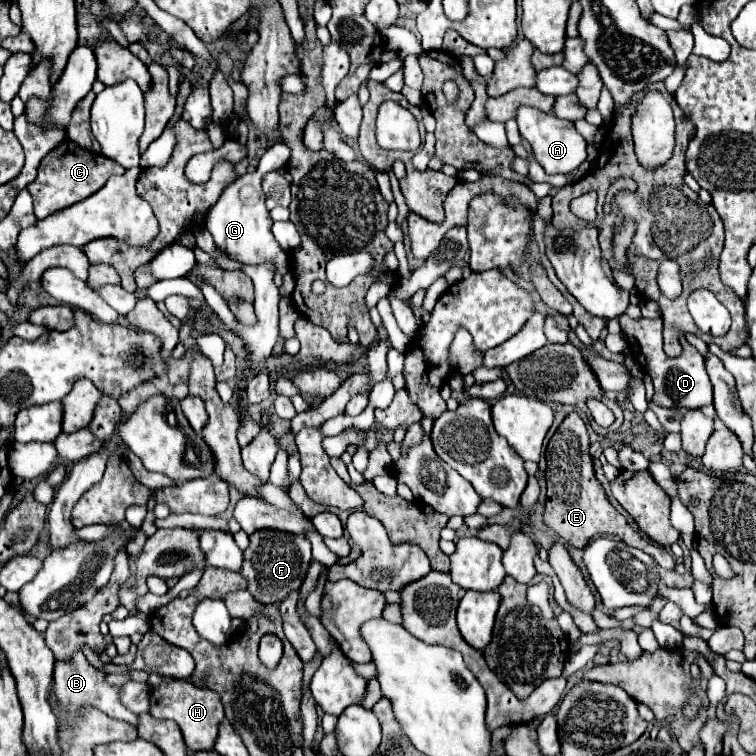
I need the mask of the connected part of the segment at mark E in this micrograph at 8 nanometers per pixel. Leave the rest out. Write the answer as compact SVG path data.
M572 411L566 415L558 431L552 435L548 449L546 449L546 481L548 481L548 499L544 507L544 525L552 529L562 541L582 549L588 541L592 541L598 535L612 535L618 537L620 541L626 541L632 547L638 547L652 555L660 567L664 569L674 569L674 557L666 551L660 549L658 545L652 545L640 537L638 531L634 531L626 519L608 503L608 497L598 483L594 475L594 465L588 453L588 431L582 421L582 417Z

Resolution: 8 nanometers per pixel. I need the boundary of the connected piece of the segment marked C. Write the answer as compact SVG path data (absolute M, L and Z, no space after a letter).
M66 139L40 161L38 175L28 185L28 191L34 197L34 213L38 219L44 219L58 211L64 211L70 205L84 201L84 197L90 197L92 193L96 193L100 189L100 185L104 185L104 181L108 181L110 175L120 175L124 171L126 169L122 165L116 165L116 161L112 161L104 155L90 153L88 149L82 149L80 145Z

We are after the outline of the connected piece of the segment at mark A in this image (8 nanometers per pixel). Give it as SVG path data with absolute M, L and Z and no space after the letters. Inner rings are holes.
M518 107L516 121L520 135L532 145L536 161L544 167L548 175L572 173L586 159L586 139L574 129L572 121L558 119L554 113L544 113L534 107Z

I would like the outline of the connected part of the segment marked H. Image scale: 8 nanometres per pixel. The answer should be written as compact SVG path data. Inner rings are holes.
M168 681L152 691L150 715L156 719L172 719L178 723L188 751L210 751L216 741L218 723L224 719L224 707L214 691L196 689L190 681Z

